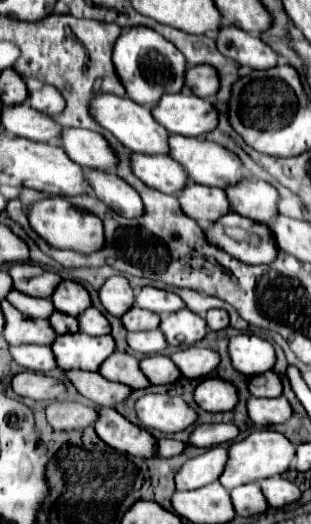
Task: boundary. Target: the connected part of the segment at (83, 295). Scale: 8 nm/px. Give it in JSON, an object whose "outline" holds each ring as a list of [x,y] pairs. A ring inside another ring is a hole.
{"outline":[[[64,280],[56,288],[56,292],[52,296],[52,302],[54,302],[58,312],[70,314],[70,316],[80,316],[80,312],[84,312],[86,308],[92,306],[88,290],[82,284],[72,282],[72,280]]]}

